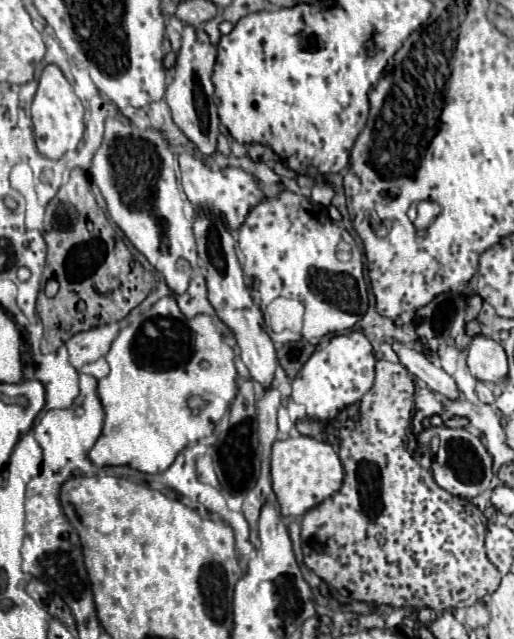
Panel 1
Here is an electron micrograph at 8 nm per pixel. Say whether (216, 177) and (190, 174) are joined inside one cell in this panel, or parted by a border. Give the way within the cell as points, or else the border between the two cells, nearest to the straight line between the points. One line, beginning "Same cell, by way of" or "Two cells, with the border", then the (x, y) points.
Same cell, by way of (203, 175)

